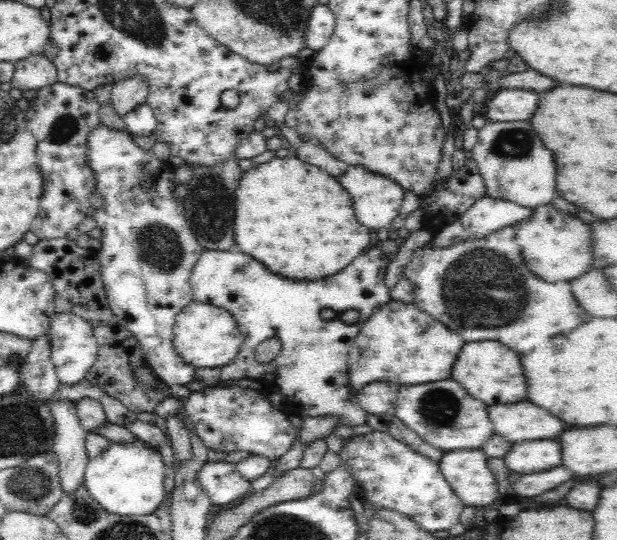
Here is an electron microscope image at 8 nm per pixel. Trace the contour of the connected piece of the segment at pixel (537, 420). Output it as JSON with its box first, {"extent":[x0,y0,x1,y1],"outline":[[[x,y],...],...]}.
{"extent":[488,402,564,442],"outline":[[[532,402],[496,404],[488,408],[488,416],[494,432],[508,442],[546,440],[558,436],[564,430],[564,424],[558,418],[550,416]]]}

